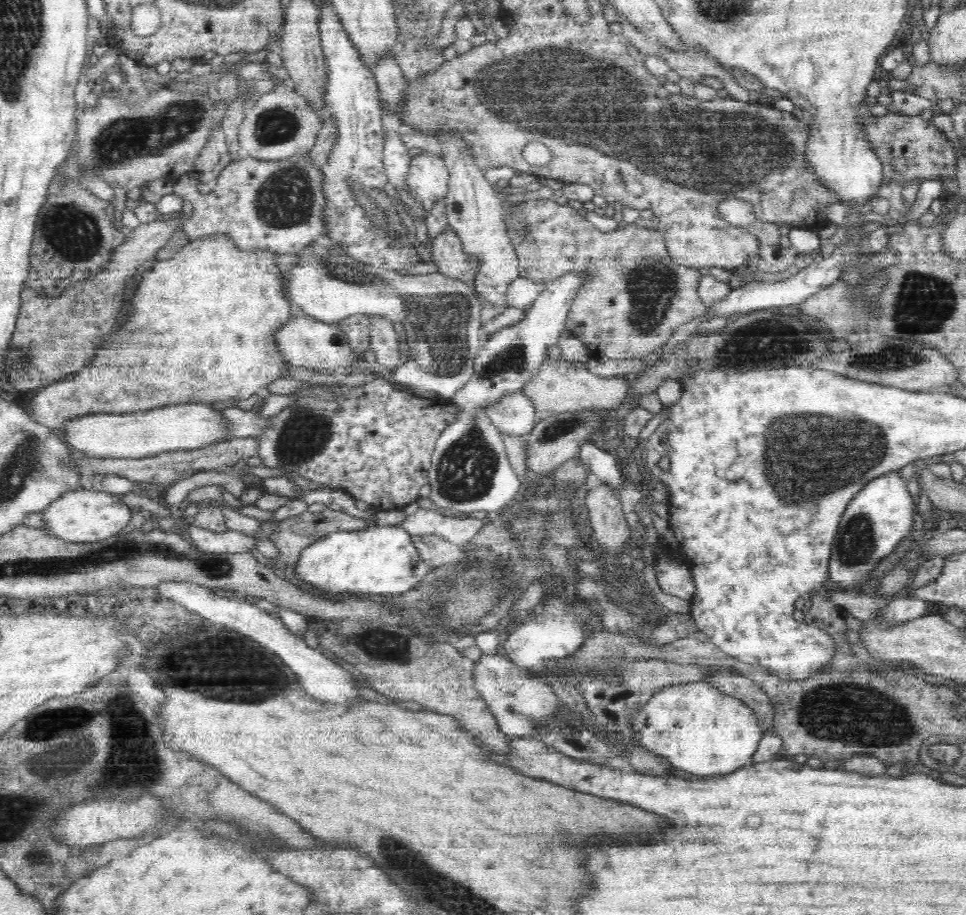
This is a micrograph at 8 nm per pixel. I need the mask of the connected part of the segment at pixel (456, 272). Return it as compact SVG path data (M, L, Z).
M448 225L446 230L433 240L430 251L431 260L439 274L468 282L472 281L480 270L480 260L477 260L477 256L466 254L452 226Z

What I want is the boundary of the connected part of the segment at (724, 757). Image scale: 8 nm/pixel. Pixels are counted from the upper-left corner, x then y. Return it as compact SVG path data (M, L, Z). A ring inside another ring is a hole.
M705 682L660 688L632 717L631 725L639 732L640 746L699 776L725 775L746 766L765 732L754 709Z

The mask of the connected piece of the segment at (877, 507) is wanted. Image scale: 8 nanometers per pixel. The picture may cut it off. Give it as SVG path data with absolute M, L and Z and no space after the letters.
M892 471L887 475L871 480L858 495L848 503L841 516L837 536L833 540L829 560L829 578L844 586L860 584L868 580L868 572L888 556L896 544L910 534L917 499L908 492L908 481L900 471Z

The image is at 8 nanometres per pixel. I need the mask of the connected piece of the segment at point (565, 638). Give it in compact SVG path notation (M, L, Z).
M558 598L552 600L548 600L542 606L542 614L538 614L530 622L522 622L522 626L517 626L499 648L499 652L508 660L531 675L537 673L543 663L550 662L550 658L562 658L574 654L576 648L586 640L584 624L586 618L592 614L592 608L588 606L574 608L572 604L562 604Z

